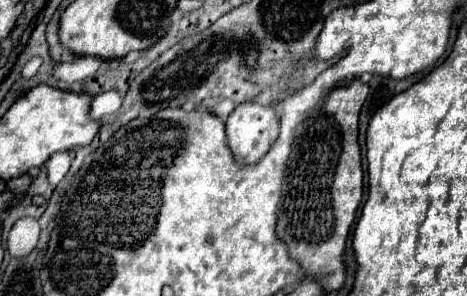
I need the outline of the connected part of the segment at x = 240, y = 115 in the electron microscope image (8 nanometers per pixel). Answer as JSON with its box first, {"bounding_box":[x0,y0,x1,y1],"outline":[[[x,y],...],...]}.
{"bounding_box":[227,101,279,165],"outline":[[[245,101],[227,117],[227,143],[243,165],[257,163],[279,137],[275,105]]]}

